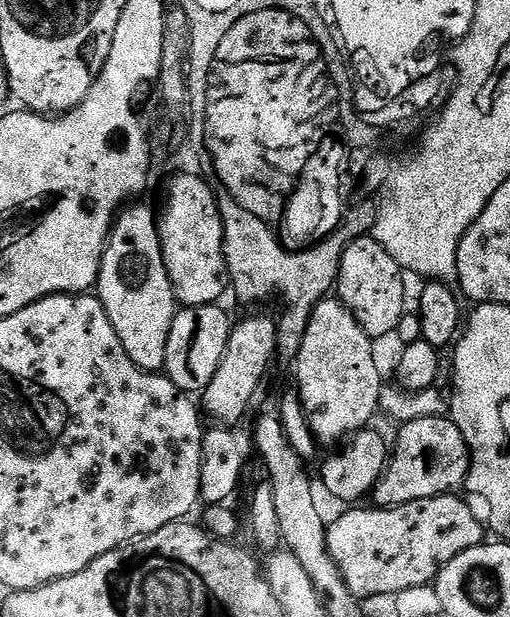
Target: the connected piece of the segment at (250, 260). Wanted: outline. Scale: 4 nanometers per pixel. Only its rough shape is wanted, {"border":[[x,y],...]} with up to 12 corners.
{"border":[[218,199],[233,293],[283,297],[275,347],[294,362],[313,311],[339,284],[349,243],[372,232],[360,207],[302,251]]}

